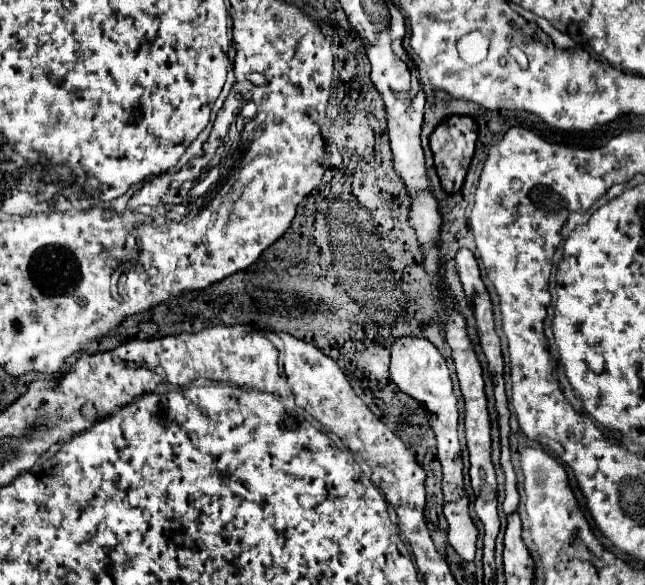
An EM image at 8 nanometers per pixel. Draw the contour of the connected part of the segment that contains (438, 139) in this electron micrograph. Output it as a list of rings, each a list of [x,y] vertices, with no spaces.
[[[450,116],[432,132],[430,148],[434,154],[434,166],[440,184],[448,194],[456,194],[462,188],[474,156],[476,138],[476,122],[468,116]]]

